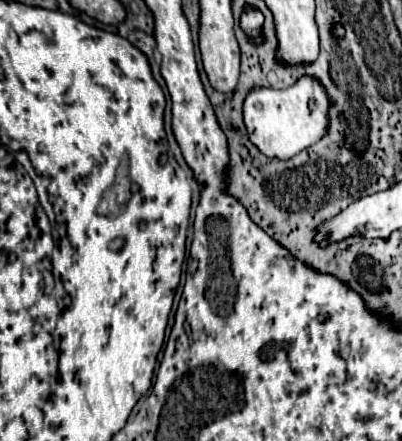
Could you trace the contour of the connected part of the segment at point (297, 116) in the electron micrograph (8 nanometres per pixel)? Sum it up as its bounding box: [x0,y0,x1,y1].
[245,76,333,158]

